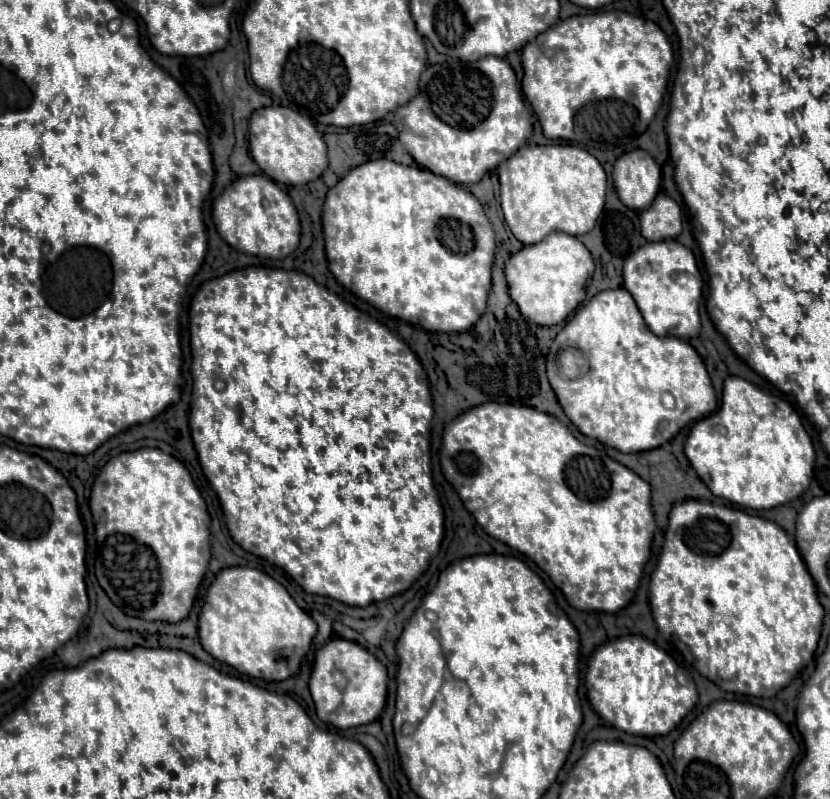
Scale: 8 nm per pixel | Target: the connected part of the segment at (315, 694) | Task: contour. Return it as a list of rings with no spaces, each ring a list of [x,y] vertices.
[[[346,639],[328,641],[314,661],[310,675],[310,693],[316,705],[316,715],[338,729],[350,729],[372,723],[380,717],[386,703],[388,671],[364,647]]]

